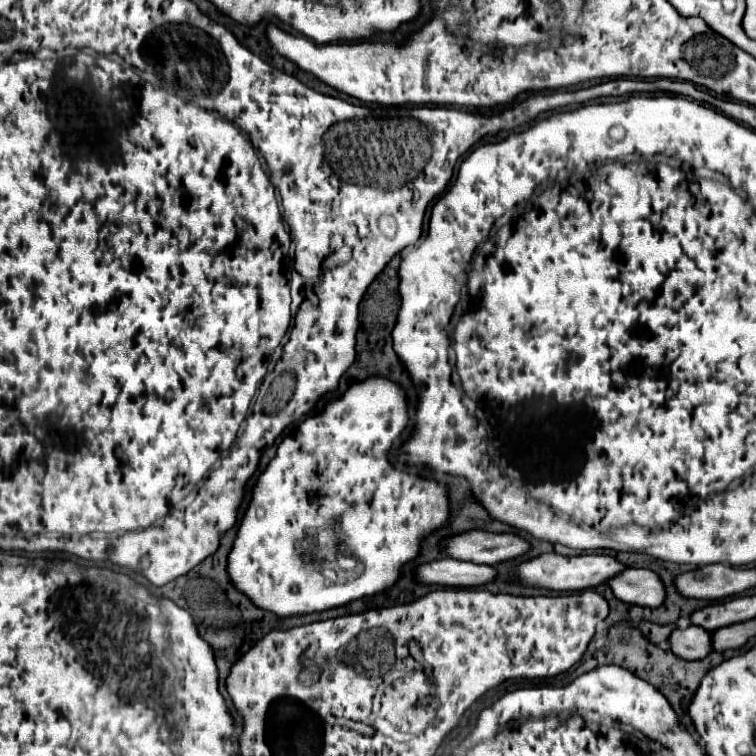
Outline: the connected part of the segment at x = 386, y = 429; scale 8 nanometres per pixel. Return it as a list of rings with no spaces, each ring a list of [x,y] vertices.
[[[369,376],[361,382],[351,384],[339,398],[329,400],[329,404],[325,404],[323,410],[317,416],[311,416],[311,418],[307,418],[305,422],[299,424],[295,436],[287,436],[277,446],[275,458],[267,464],[267,468],[259,474],[257,482],[251,488],[251,502],[249,502],[249,506],[247,506],[243,518],[241,518],[241,526],[237,530],[233,548],[227,556],[227,572],[229,572],[235,588],[239,588],[239,592],[243,592],[257,608],[273,612],[275,616],[281,616],[281,618],[293,618],[293,616],[323,612],[327,608],[339,608],[339,606],[351,604],[353,600],[375,596],[375,594],[391,588],[401,578],[403,566],[419,556],[421,544],[423,544],[425,538],[429,538],[433,532],[437,532],[441,528],[447,528],[451,524],[449,488],[439,480],[425,478],[425,476],[413,474],[409,470],[397,468],[387,460],[387,454],[393,446],[393,440],[399,438],[399,434],[407,426],[407,418],[409,416],[407,416],[407,394],[405,394],[405,390],[397,382],[387,380],[383,376]]]

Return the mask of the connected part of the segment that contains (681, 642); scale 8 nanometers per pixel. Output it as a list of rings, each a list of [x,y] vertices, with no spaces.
[[[693,624],[685,630],[673,630],[669,642],[671,650],[677,656],[683,656],[683,660],[703,660],[711,652],[711,634]]]

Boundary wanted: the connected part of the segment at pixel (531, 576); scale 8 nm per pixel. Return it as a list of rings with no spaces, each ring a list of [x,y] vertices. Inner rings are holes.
[[[541,554],[533,560],[523,562],[517,568],[519,580],[525,586],[539,586],[547,590],[557,590],[557,592],[579,592],[587,588],[597,588],[601,584],[607,584],[611,576],[623,572],[627,568],[623,562],[615,560],[613,556],[605,554],[581,554],[581,556],[561,556],[561,554]]]

